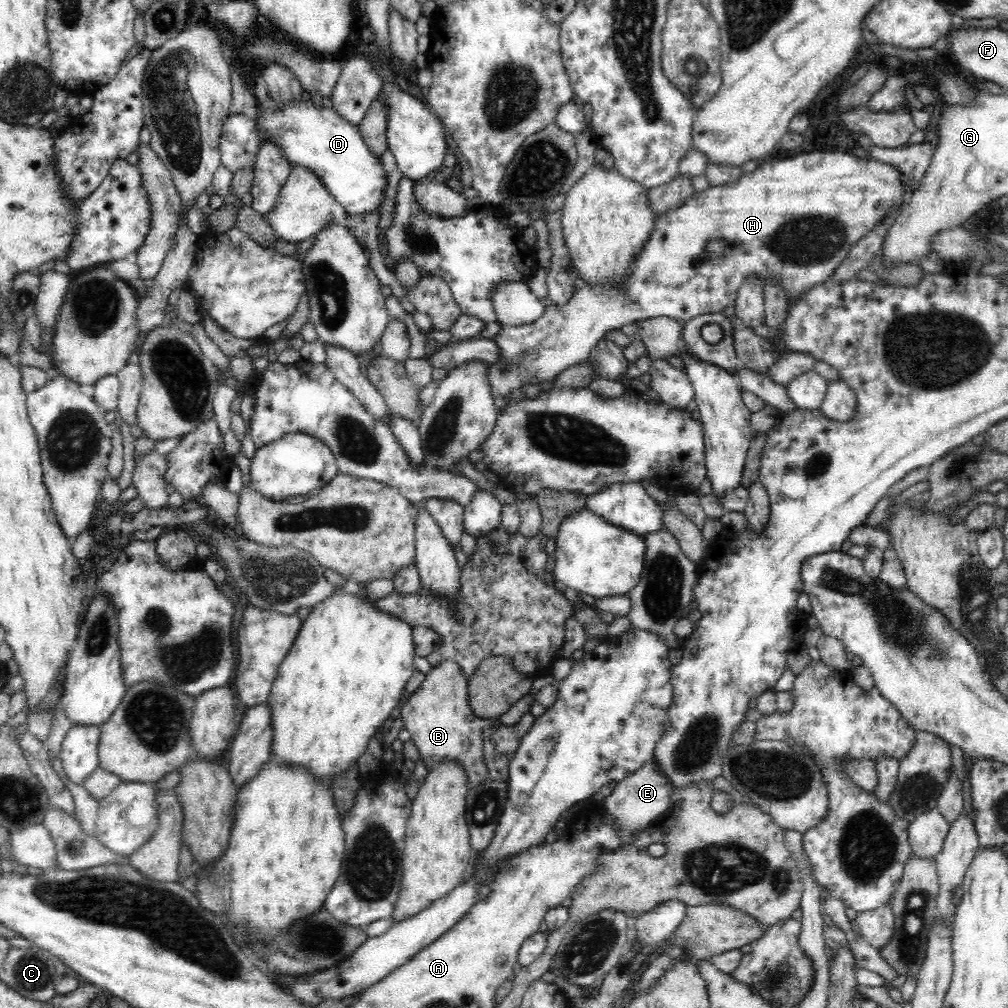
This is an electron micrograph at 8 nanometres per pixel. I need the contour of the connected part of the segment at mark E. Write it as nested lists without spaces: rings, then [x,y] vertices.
[[[652,760],[615,784],[614,791],[602,805],[614,819],[614,829],[617,830],[622,845],[634,843],[646,828],[668,810],[672,792],[672,785],[666,781],[666,777],[658,771]]]

